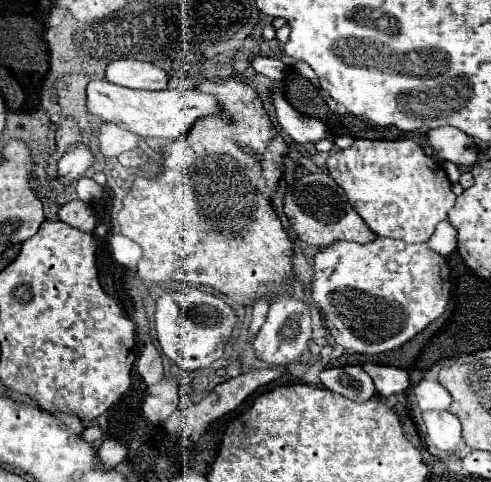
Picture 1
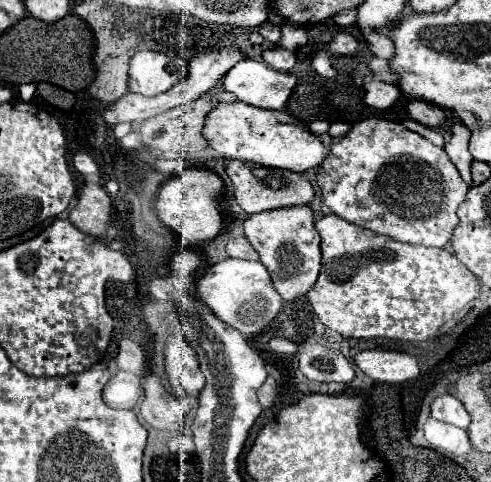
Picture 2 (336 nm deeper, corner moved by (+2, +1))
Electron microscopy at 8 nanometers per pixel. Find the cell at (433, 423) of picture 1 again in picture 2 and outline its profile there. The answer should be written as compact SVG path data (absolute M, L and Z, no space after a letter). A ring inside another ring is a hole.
M429 418L425 424L425 438L433 446L437 446L449 454L455 454L455 456L463 456L473 448L465 430L439 422L439 420L433 420L433 418Z

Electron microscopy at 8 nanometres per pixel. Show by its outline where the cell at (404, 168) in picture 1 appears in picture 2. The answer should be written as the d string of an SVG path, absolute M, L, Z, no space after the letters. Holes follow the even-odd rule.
M365 118L353 124L353 128L333 144L331 154L325 158L317 172L317 186L321 198L329 210L361 228L391 236L409 244L423 246L447 246L453 228L457 226L457 208L465 200L469 186L463 182L459 170L449 160L441 146L435 146L417 132L407 130L403 124L387 118Z

